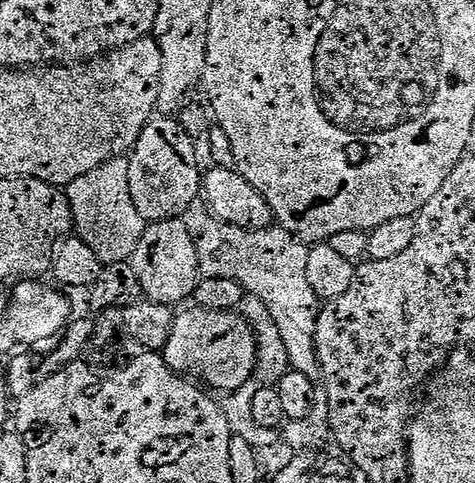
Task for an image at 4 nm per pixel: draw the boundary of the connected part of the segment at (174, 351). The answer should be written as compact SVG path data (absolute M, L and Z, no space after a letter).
M179 311L175 315L174 326L164 349L166 365L173 372L193 378L215 393L220 392L218 394L236 392L251 383L257 366L258 346L249 322L237 311L197 311Z

